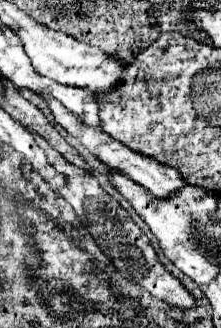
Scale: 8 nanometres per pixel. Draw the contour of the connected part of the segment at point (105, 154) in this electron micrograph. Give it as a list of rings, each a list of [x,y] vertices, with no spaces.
[[[47,96],[45,100],[47,100],[47,104],[49,104],[49,108],[51,108],[53,116],[55,116],[55,122],[61,124],[71,136],[75,136],[77,140],[81,140],[81,144],[83,144],[89,152],[93,152],[103,164],[107,164],[107,166],[119,170],[121,174],[125,174],[125,176],[131,178],[133,182],[137,182],[137,184],[141,184],[143,188],[147,188],[149,192],[153,192],[157,198],[167,198],[169,194],[175,194],[177,190],[181,190],[181,188],[187,186],[187,182],[181,178],[181,174],[177,174],[177,170],[173,170],[171,166],[163,166],[161,162],[157,162],[157,160],[153,160],[153,158],[149,158],[149,156],[143,156],[143,154],[137,154],[137,152],[129,150],[125,144],[113,140],[113,138],[111,138],[109,134],[105,134],[105,132],[87,128],[87,126],[85,126],[75,114],[71,114],[59,100],[53,100],[53,98],[49,98],[49,96]]]

